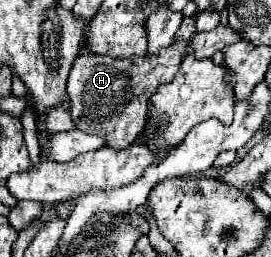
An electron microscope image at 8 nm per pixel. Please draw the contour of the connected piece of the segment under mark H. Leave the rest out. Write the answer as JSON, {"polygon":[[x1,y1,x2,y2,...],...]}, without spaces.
{"polygon":[[175,42,167,50,161,50,155,58,95,58,81,48,73,62,71,76,67,80,69,114,77,130,97,134,105,140,105,146,113,150,127,148,135,142,137,134,147,120,149,96,165,82,169,82,181,66,189,50,189,44]]}

